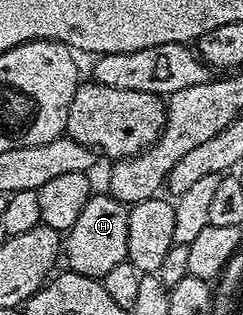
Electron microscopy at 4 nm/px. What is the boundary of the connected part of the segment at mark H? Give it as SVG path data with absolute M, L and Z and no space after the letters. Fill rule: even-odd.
M108 192L94 193L87 200L83 212L79 212L79 220L64 235L63 258L69 261L68 269L79 276L105 278L115 264L126 261L127 252L127 224L129 212L126 203L120 202Z

